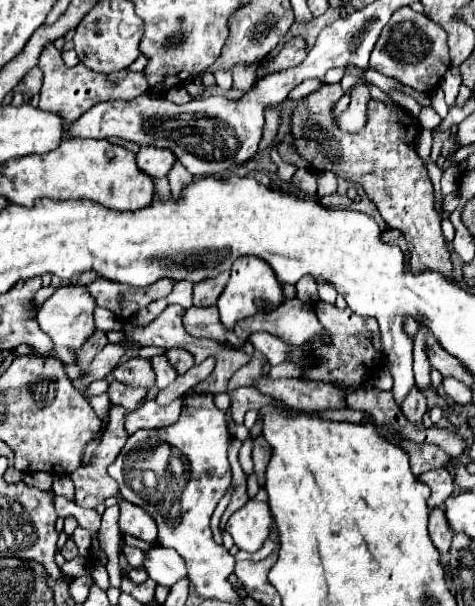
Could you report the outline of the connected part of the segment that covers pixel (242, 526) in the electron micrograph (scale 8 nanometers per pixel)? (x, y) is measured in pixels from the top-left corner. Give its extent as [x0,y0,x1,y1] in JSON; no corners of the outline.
[227,499,271,551]

